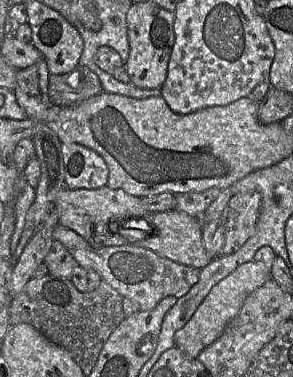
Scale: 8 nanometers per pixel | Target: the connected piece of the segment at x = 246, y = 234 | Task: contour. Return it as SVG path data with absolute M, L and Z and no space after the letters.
M258 192L232 195L221 214L225 234L222 255L235 253L254 235L261 200L261 194Z

